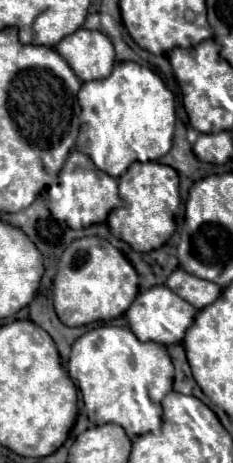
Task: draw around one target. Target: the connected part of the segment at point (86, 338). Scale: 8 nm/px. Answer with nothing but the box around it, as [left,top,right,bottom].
[68,325,174,437]

